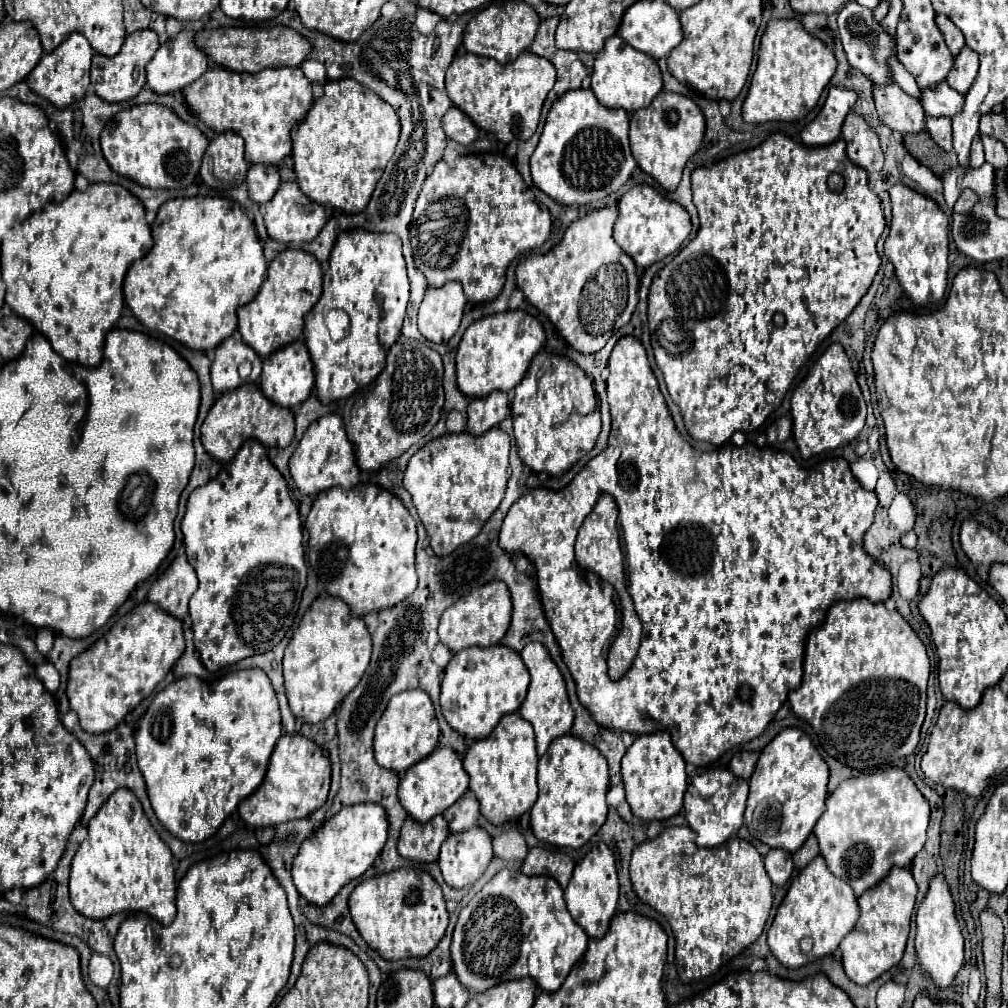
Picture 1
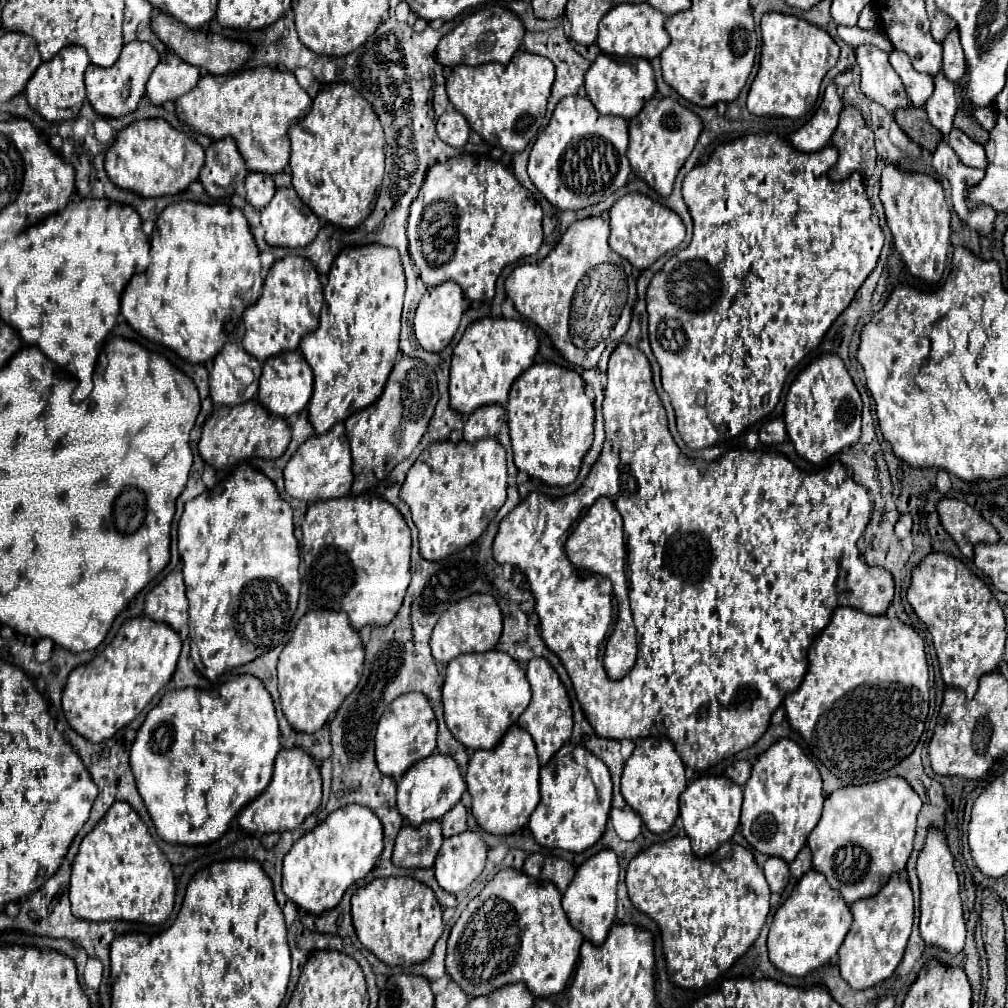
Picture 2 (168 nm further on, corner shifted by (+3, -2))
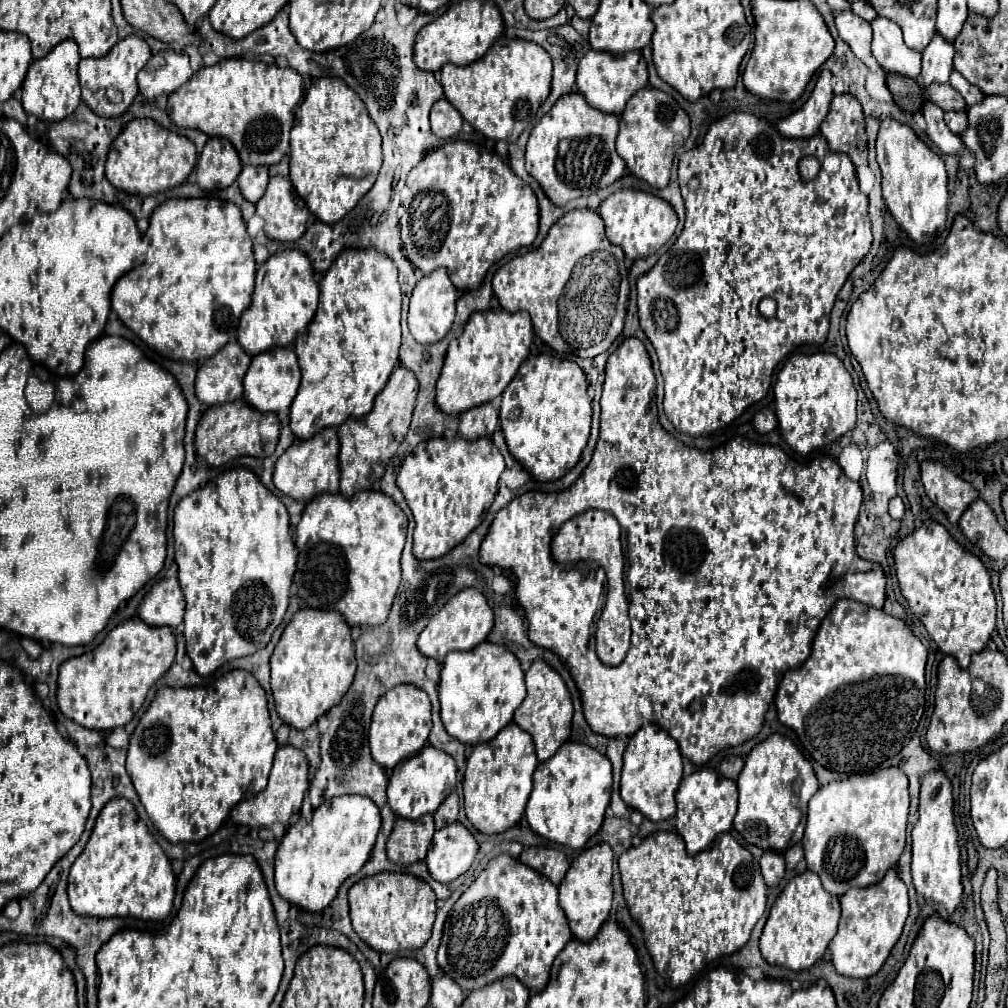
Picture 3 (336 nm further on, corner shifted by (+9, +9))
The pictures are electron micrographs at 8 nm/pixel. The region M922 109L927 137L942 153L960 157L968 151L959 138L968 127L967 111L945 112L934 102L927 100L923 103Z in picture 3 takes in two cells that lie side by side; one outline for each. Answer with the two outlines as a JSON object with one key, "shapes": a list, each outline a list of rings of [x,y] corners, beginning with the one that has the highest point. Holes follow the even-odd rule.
{"shapes":[[[[925,101],[922,107],[924,111],[926,134],[932,140],[933,144],[940,149],[942,153],[960,157],[968,151],[963,147],[962,140],[956,134],[949,130],[945,122],[945,111],[934,102]]],[[[952,110],[951,112],[945,112],[945,122],[953,134],[961,136],[968,127],[967,111]]]]}

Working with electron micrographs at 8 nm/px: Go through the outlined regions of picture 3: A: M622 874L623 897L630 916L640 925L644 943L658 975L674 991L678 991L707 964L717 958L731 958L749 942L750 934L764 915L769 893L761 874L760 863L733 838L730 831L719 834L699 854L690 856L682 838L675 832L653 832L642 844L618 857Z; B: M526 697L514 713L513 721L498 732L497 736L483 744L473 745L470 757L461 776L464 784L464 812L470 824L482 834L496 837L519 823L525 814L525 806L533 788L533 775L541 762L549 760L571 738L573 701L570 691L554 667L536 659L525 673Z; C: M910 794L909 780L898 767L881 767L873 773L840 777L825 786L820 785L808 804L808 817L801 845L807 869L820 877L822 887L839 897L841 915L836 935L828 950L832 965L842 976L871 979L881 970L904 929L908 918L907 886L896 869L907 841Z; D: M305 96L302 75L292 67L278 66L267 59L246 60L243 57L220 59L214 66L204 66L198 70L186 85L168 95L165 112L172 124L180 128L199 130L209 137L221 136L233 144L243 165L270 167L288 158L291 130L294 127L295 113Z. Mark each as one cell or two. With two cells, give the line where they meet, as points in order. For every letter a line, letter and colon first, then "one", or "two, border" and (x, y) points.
A: one
B: two, border (512, 721), (523, 729), (533, 741), (535, 754), (539, 762)
C: two, border (895, 868), (891, 868), (879, 881), (871, 885), (849, 888), (838, 896)
D: one

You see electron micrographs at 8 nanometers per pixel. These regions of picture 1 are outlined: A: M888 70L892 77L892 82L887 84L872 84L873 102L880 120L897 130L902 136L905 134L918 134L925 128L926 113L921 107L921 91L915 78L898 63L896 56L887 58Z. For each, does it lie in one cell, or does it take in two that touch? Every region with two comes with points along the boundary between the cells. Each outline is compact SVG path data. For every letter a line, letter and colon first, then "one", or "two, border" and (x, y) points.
A: two, border (892, 82), (896, 82), (907, 93), (919, 100)

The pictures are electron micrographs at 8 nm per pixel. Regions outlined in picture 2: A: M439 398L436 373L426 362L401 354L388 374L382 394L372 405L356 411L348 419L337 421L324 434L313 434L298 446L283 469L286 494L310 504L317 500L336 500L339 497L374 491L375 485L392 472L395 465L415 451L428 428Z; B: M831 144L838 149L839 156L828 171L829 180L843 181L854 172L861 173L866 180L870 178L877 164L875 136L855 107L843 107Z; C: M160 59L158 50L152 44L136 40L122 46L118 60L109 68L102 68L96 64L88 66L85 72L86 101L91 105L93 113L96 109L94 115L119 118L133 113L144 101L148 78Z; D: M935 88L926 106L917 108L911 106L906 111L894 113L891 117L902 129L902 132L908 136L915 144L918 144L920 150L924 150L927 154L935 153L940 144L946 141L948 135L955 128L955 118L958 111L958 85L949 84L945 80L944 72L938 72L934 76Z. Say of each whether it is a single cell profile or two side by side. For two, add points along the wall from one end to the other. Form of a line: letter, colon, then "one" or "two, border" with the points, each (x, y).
A: two, border (343, 422), (351, 457), (352, 483), (350, 491), (352, 494)
B: one
C: one
D: two, border (924, 108), (927, 120), (945, 139)

